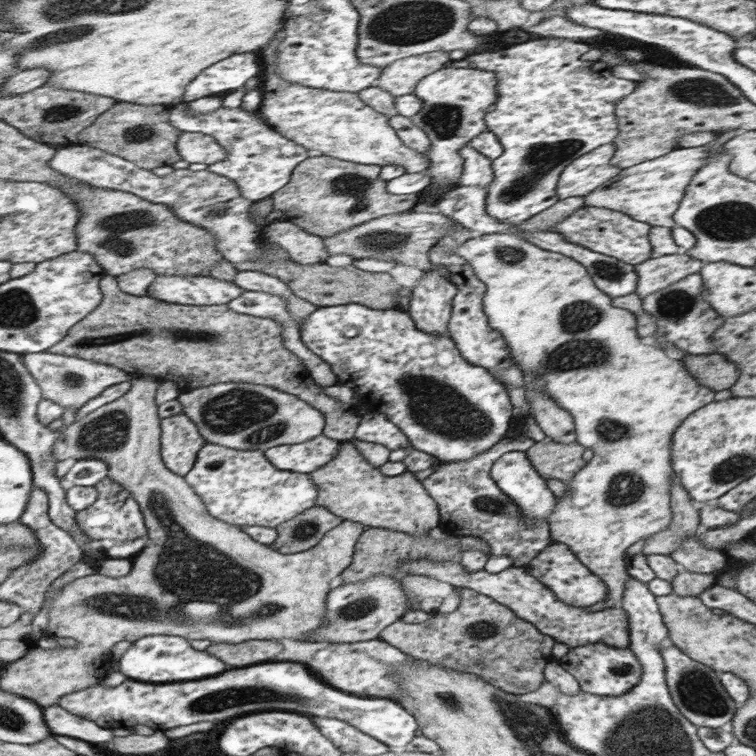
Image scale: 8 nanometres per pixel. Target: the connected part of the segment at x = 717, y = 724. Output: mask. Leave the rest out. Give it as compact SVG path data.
M669 641L660 646L660 653L662 653L664 665L667 668L667 684L670 686L671 696L679 707L679 711L692 724L698 728L720 728L735 718L739 704L732 700L727 689L723 687L715 669L704 665L694 656L689 657L687 653Z

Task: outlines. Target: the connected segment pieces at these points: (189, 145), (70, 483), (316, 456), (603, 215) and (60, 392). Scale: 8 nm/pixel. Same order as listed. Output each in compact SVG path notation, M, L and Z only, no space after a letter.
M183 132L179 136L178 151L189 163L202 162L207 165L224 159L224 156L228 154L228 151L214 140L214 137L188 132Z
M88 458L79 460L74 468L63 477L64 486L69 491L75 486L93 486L106 480L110 475L110 465L106 460Z
M324 433L307 443L276 446L265 453L278 469L308 474L332 462L340 452L340 443Z
M595 203L582 207L572 212L568 218L564 218L558 226L552 228L564 235L568 242L578 244L594 252L618 258L620 262L635 266L652 257L652 246L650 246L651 226L644 222L634 220L627 214L600 208Z
M42 352L28 354L24 358L28 368L32 371L34 377L38 379L38 383L42 385L44 398L56 401L66 408L77 408L77 410L92 402L92 399L104 394L108 387L124 381L130 381L133 377L133 374L116 368L115 365L68 357L62 354Z

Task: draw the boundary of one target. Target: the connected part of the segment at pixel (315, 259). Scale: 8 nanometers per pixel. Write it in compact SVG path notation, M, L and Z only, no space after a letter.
M292 220L269 223L263 234L265 240L276 242L280 248L288 250L292 260L302 266L319 265L330 256L322 242L324 237L305 231Z

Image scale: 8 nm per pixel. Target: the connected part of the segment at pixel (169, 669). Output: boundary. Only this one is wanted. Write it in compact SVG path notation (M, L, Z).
M145 636L136 640L118 660L118 671L132 680L148 682L180 682L180 680L198 680L220 674L226 670L226 664L218 658L198 652L188 644L188 638L180 636Z

